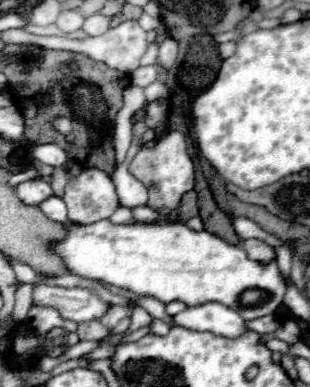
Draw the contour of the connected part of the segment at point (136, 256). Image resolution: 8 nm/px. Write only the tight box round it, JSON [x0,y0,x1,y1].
[49,220,285,320]

